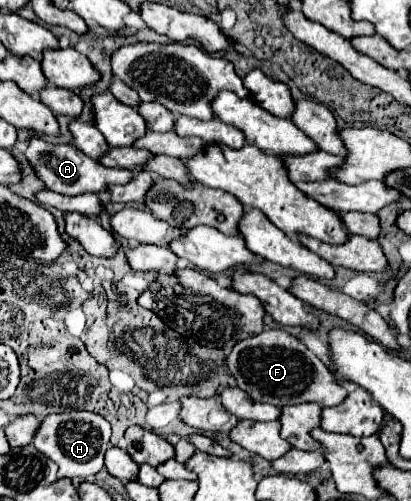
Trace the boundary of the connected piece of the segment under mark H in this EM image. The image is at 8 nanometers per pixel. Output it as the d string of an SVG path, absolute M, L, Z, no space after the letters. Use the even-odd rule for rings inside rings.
M71 411L71 413L53 413L47 415L33 437L33 447L41 451L59 467L59 477L79 477L93 479L97 471L103 469L103 455L109 447L111 425L101 415L91 411Z

